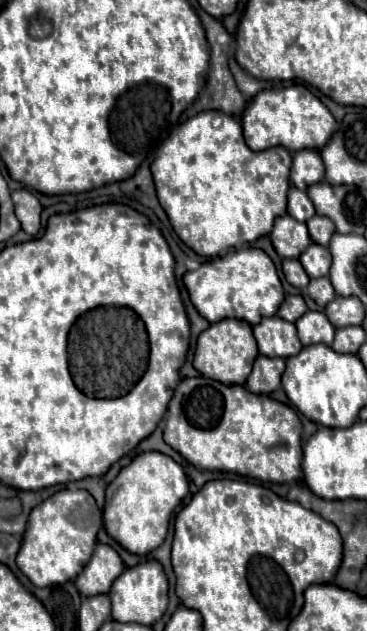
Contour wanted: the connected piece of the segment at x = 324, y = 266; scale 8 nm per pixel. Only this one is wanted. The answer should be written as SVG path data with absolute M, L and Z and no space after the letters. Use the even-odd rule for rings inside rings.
M310 243L306 247L306 251L300 255L300 263L310 277L320 277L320 275L328 275L332 255L330 255L328 247L322 247L318 243Z

